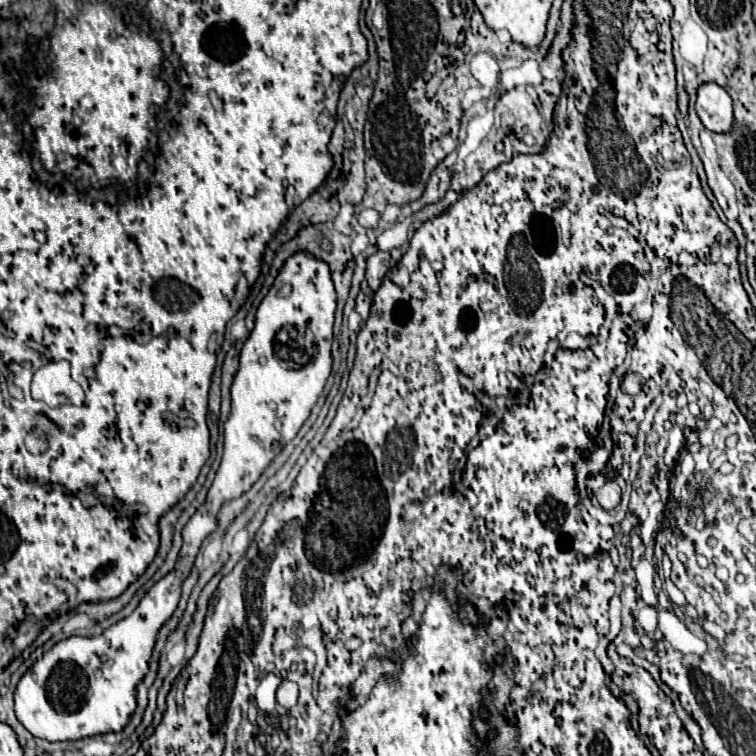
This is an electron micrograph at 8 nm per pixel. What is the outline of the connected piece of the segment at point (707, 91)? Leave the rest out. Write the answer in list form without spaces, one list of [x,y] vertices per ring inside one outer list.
[[[710,82],[710,84],[702,84],[698,88],[696,112],[702,120],[702,124],[716,134],[726,134],[734,126],[732,98],[718,84]]]

